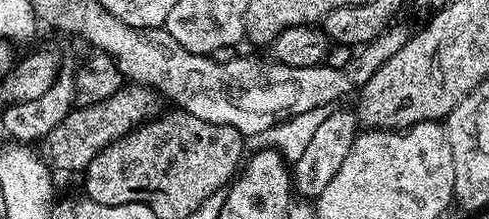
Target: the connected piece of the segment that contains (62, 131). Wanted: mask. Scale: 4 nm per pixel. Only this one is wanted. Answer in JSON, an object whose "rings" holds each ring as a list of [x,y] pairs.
{"rings":[[[121,88],[101,104],[75,106],[65,116],[65,120],[61,120],[51,132],[38,140],[38,157],[55,172],[58,170],[86,171],[93,156],[97,156],[97,152],[140,123],[144,115],[142,116],[143,110],[139,107],[138,93],[140,94],[140,91],[135,88]]]}

